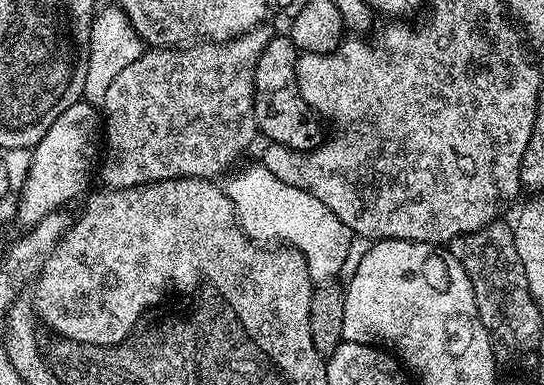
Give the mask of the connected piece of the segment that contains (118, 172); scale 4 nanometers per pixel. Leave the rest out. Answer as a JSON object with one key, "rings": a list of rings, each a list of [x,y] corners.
{"rings":[[[261,23],[252,28],[244,26],[244,32],[239,36],[225,41],[206,39],[184,49],[149,48],[130,63],[107,88],[102,102],[108,149],[100,173],[105,186],[137,188],[174,177],[212,179],[250,148],[256,133],[258,137],[256,69],[266,45],[278,35],[278,29],[268,24]]]}

